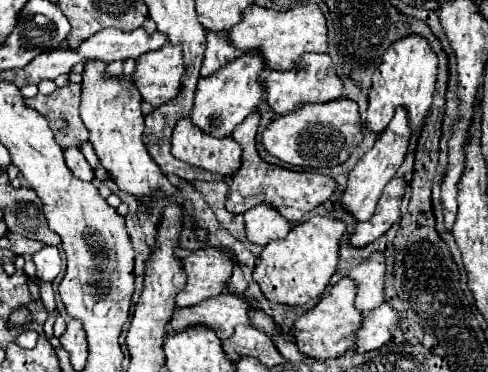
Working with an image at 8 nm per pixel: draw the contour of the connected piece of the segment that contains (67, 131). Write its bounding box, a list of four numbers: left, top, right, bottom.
[25,83,89,149]

